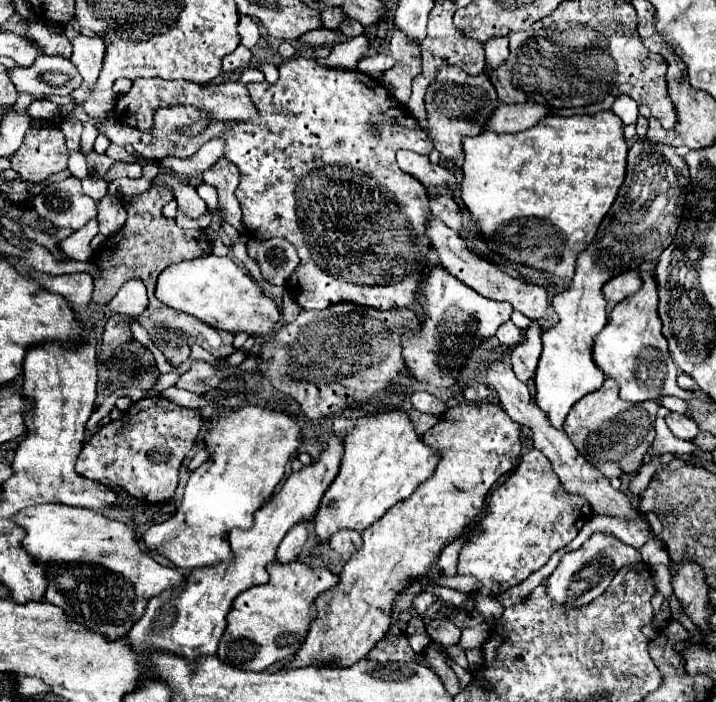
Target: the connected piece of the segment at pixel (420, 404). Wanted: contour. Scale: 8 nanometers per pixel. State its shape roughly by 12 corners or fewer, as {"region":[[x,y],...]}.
{"region":[[426,391],[410,395],[422,413],[444,413],[446,407]]}

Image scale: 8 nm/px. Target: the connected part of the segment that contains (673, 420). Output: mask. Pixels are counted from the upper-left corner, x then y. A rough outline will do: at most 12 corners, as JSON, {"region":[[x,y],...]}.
{"region":[[670,413],[666,425],[674,437],[692,441],[698,433],[696,421]]}

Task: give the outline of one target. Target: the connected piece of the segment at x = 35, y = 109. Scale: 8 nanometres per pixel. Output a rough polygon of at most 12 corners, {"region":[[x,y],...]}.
{"region":[[35,100],[26,107],[34,119],[50,119],[59,114],[58,106]]}

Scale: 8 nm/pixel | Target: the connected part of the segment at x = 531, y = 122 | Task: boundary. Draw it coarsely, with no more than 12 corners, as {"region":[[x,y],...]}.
{"region":[[538,103],[500,105],[488,131],[518,133],[554,109]]}

